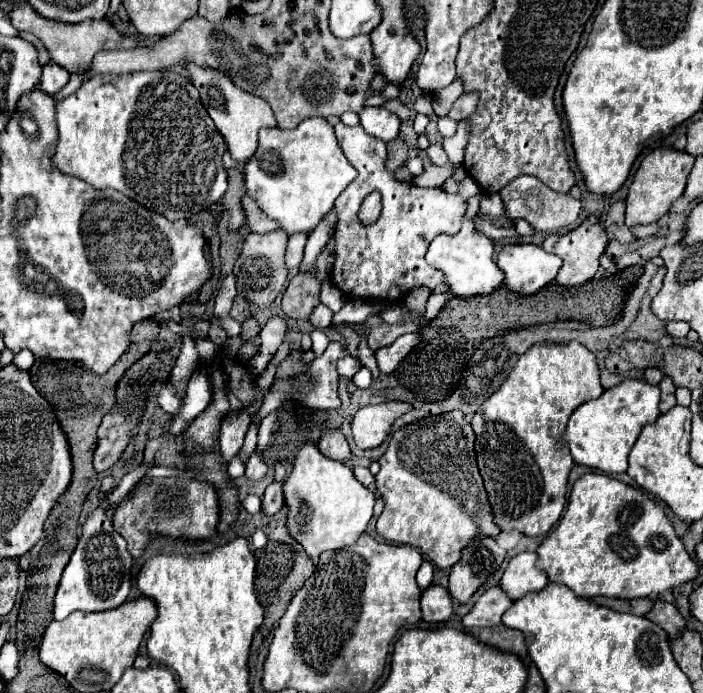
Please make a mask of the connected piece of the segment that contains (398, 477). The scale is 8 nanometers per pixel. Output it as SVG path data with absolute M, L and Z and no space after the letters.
M460 410L396 430L380 466L376 488L384 498L384 510L376 530L384 540L414 546L438 568L452 568L472 538L500 534L476 464L474 432Z

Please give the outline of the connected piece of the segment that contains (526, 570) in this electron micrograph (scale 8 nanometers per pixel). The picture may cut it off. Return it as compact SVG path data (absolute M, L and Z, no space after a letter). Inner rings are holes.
M522 552L508 562L500 586L512 600L520 600L528 592L538 592L548 584L548 576L536 566L536 560L536 552Z

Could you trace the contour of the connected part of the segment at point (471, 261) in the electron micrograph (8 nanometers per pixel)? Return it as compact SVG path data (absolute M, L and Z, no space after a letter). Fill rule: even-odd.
M463 218L460 232L456 236L434 238L426 252L426 262L442 270L446 274L446 284L450 286L450 292L462 298L492 294L498 286L502 286L504 280L504 274L494 260L494 242L476 230L472 218Z

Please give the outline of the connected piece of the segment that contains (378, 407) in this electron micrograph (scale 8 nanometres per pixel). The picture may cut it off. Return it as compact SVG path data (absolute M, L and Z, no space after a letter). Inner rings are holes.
M382 402L360 408L352 420L352 434L358 448L366 450L380 446L390 434L396 418L404 416L410 410L412 404L408 402Z

